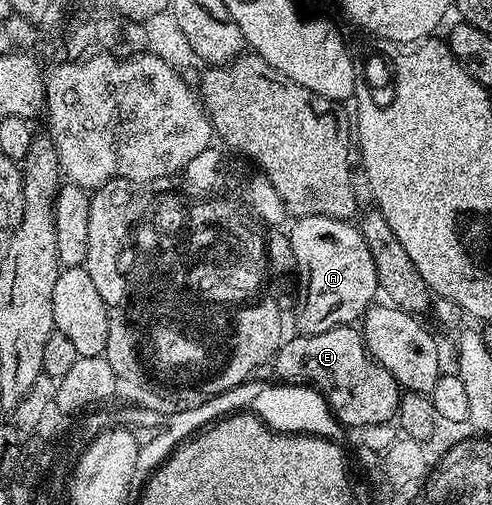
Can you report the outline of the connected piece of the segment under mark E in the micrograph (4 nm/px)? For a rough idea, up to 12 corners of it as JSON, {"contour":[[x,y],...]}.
{"contour":[[356,327],[293,334],[276,379],[312,386],[342,425],[396,417],[402,389]]}

